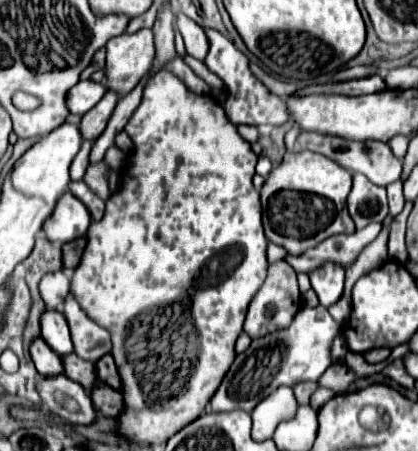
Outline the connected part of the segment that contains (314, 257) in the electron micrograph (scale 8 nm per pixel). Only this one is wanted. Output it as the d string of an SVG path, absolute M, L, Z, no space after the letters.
M371 222L363 230L357 230L353 234L331 236L301 256L287 256L287 262L295 268L295 272L305 272L305 274L321 268L321 264L327 262L347 268L357 260L361 250L377 238L380 231L381 224Z

